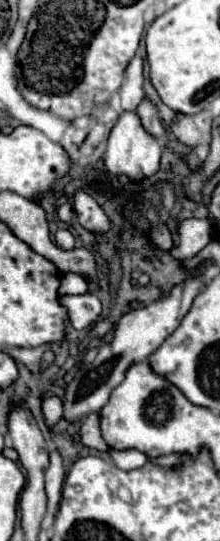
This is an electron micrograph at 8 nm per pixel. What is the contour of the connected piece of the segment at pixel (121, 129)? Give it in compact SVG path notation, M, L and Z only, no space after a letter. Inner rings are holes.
M123 111L111 129L103 161L105 161L107 171L113 175L125 173L131 179L143 179L143 177L153 175L159 169L161 149L163 149L161 139L157 139L155 135L145 131L145 127L141 125L141 117L135 111Z

